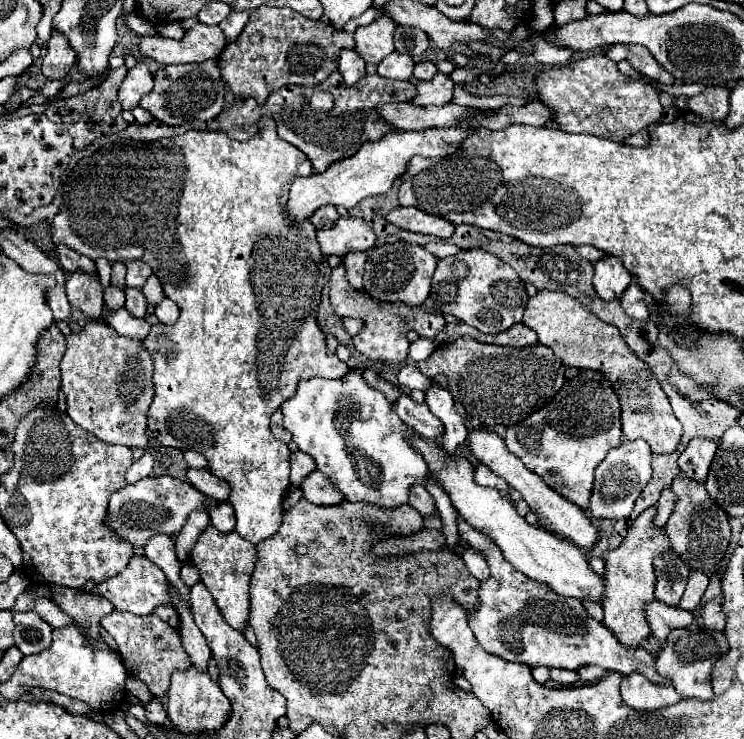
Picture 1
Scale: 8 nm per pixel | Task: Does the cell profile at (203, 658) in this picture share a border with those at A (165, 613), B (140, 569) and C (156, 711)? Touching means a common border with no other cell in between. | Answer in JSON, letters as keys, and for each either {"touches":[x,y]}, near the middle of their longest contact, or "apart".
{"A":{"touches":[178,613]},"B":{"touches":[170,594]},"C":"apart"}

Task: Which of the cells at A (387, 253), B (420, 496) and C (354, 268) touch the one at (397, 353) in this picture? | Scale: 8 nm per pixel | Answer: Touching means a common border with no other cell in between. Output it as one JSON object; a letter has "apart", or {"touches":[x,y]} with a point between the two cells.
{"A":{"touches":[391,303]},"B":"apart","C":{"touches":[348,280]}}

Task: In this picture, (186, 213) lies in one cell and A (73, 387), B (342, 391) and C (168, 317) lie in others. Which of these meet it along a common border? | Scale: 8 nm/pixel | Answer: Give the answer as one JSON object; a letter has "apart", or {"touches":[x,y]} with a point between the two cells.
{"A":{"touches":[151,380]},"B":{"touches":[313,377]},"C":{"touches":[177,306]}}

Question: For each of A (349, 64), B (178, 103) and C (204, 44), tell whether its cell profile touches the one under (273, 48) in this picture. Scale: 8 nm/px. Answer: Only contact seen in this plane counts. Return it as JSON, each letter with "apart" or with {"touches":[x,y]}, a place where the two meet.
{"A":{"touches":[339,55]},"B":{"touches":[220,73]},"C":{"touches":[222,50]}}

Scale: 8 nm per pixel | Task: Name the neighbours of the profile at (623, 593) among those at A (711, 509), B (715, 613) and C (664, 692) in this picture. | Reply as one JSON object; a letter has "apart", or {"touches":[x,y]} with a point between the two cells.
{"A":{"touches":[668,537]},"B":"apart","C":"apart"}

